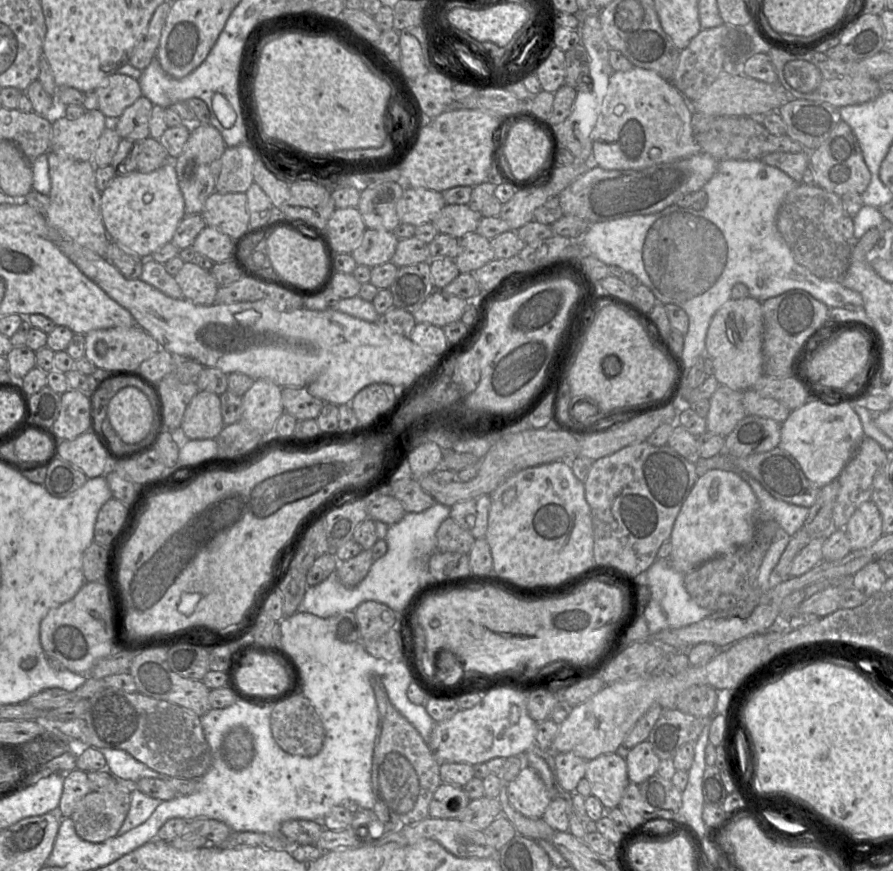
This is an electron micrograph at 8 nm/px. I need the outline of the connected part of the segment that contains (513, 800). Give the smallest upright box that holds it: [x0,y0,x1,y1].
[507,764,553,819]

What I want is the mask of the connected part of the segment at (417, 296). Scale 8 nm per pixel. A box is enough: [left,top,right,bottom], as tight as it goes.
[389,262,435,314]

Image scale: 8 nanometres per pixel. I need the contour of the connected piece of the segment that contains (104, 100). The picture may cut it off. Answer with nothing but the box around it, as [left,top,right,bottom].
[96,73,142,121]

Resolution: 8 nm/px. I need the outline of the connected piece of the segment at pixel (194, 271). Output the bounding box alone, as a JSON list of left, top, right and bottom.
[174,262,219,305]

